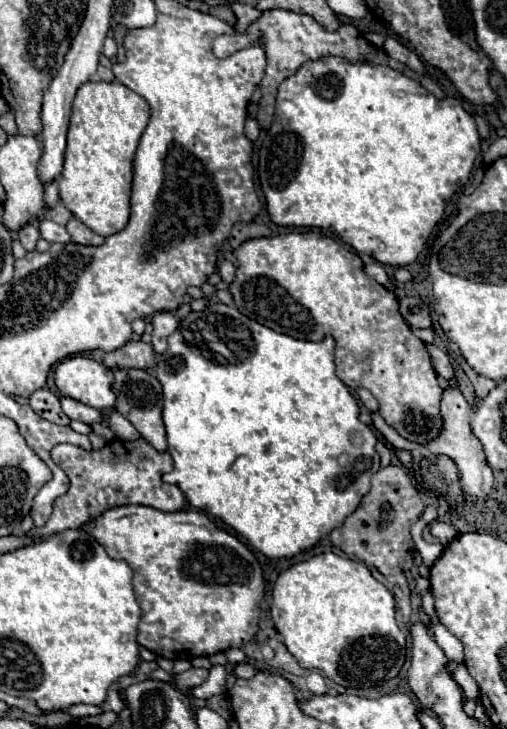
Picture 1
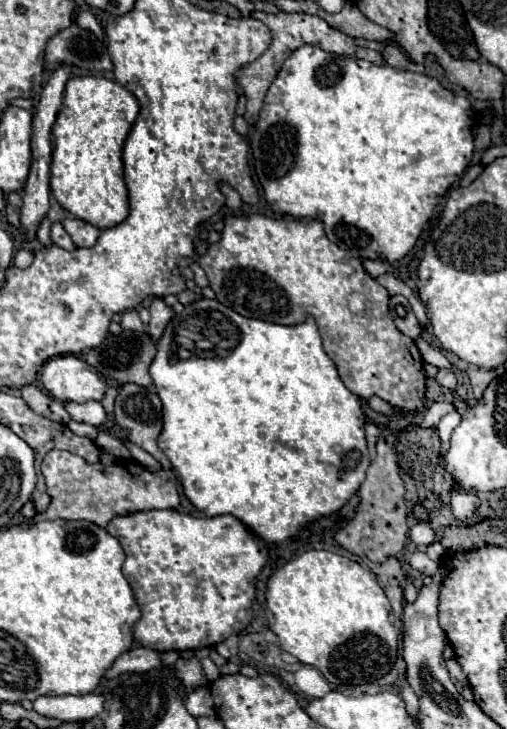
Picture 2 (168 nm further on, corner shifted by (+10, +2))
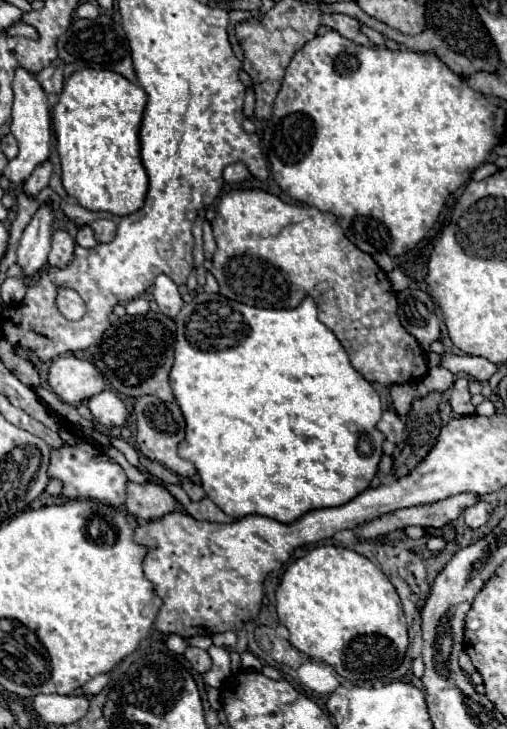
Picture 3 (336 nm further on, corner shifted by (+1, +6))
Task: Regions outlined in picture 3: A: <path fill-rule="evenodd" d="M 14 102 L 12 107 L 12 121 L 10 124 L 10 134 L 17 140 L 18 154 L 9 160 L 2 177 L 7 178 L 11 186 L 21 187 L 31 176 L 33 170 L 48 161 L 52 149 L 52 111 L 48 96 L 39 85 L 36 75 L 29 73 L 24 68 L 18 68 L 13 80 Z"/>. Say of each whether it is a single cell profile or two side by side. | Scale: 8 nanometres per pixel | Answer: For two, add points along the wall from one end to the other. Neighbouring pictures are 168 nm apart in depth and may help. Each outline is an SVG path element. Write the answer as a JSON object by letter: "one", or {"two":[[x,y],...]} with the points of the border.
{"A":"one"}

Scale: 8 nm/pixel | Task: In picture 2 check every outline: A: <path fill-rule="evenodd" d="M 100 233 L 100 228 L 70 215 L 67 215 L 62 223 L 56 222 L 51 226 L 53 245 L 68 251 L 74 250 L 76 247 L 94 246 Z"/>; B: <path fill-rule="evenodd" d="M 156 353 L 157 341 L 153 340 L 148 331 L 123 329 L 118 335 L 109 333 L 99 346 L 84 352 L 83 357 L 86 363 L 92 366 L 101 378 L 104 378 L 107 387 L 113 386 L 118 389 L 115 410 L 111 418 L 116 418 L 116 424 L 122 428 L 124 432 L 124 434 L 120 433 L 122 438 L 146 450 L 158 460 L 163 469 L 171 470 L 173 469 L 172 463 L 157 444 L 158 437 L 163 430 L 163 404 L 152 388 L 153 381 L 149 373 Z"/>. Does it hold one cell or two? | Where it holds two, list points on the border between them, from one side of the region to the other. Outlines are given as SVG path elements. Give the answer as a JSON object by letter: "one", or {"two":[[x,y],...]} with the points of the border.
{"A":{"two":[[62,223],[63,228],[77,246]]},"B":{"two":[[151,387],[130,382],[123,384],[118,389]]}}

